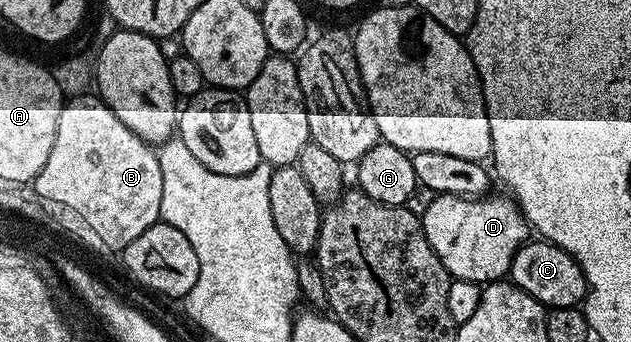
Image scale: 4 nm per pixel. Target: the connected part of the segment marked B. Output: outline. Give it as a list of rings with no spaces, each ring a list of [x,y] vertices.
[[[87,99],[64,103],[53,150],[36,174],[33,189],[40,198],[62,201],[82,213],[108,250],[122,250],[160,219],[163,175],[159,153],[125,126],[102,99]]]

